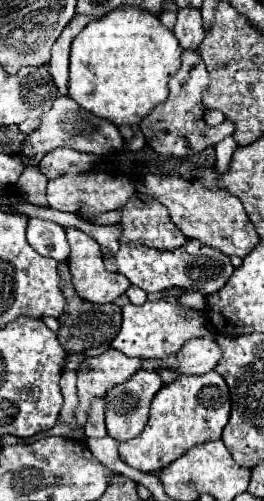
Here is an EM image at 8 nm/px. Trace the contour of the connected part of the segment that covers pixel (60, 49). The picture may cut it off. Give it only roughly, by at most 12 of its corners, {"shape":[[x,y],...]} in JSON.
{"shape":[[73,16],[51,48],[49,72],[69,94],[69,48],[91,16]]}

